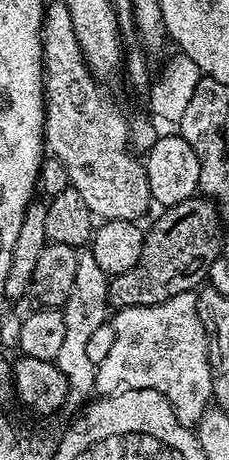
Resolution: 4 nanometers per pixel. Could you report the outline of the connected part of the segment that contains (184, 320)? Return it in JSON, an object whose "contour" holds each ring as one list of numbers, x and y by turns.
{"contour":[[193,293,172,296,163,303,150,307,124,307,112,318,114,339,104,360,96,363,94,389,99,395,119,394,122,390,155,390,172,404,180,424,197,427,201,416,208,409,210,392,210,357,206,351,206,333,200,324,198,300]]}

